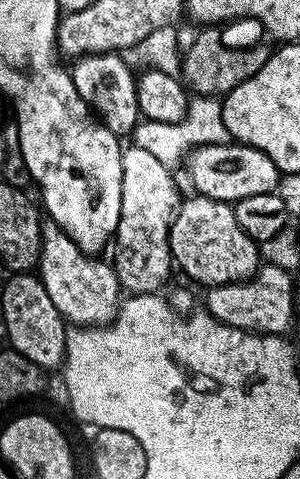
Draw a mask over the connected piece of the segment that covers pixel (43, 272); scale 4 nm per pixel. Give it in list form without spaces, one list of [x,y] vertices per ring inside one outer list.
[[[50,220],[41,221],[41,252],[37,276],[49,292],[57,312],[72,327],[106,326],[115,319],[121,301],[119,277],[110,261],[102,262],[102,257],[86,254],[63,229]]]

